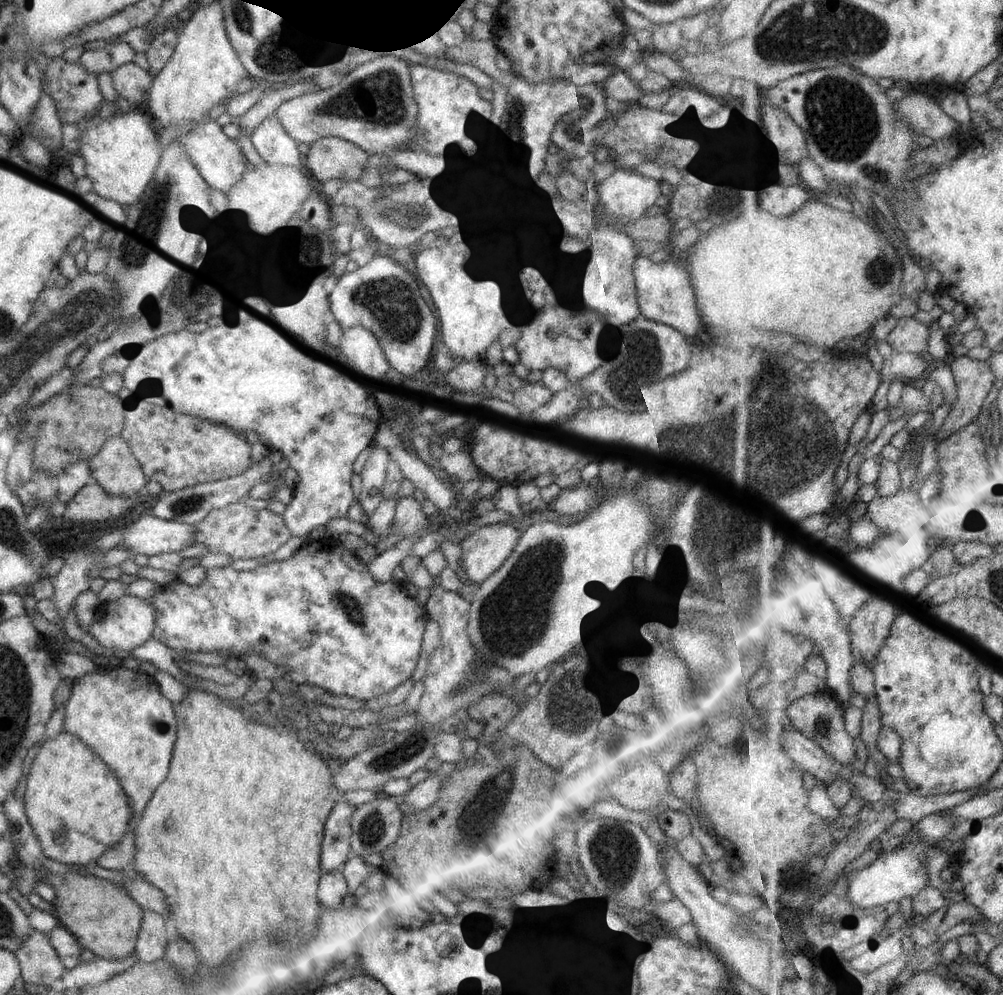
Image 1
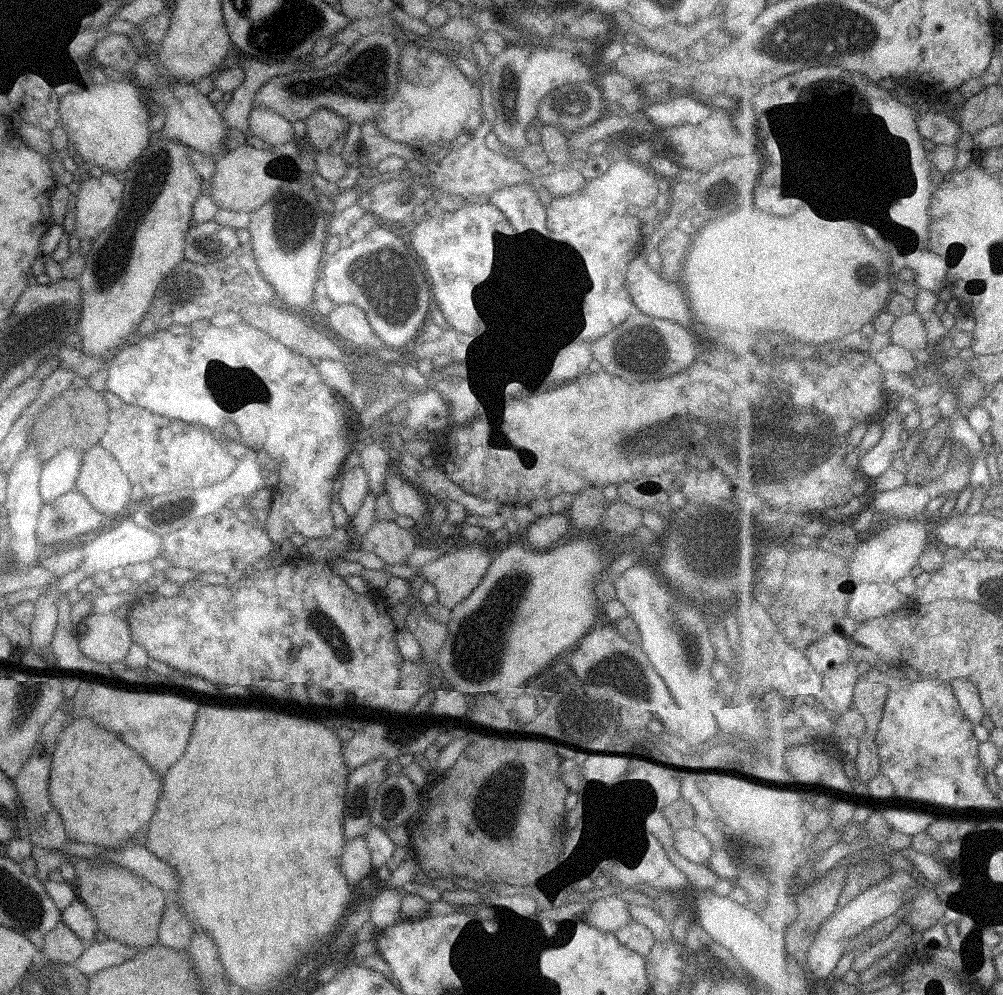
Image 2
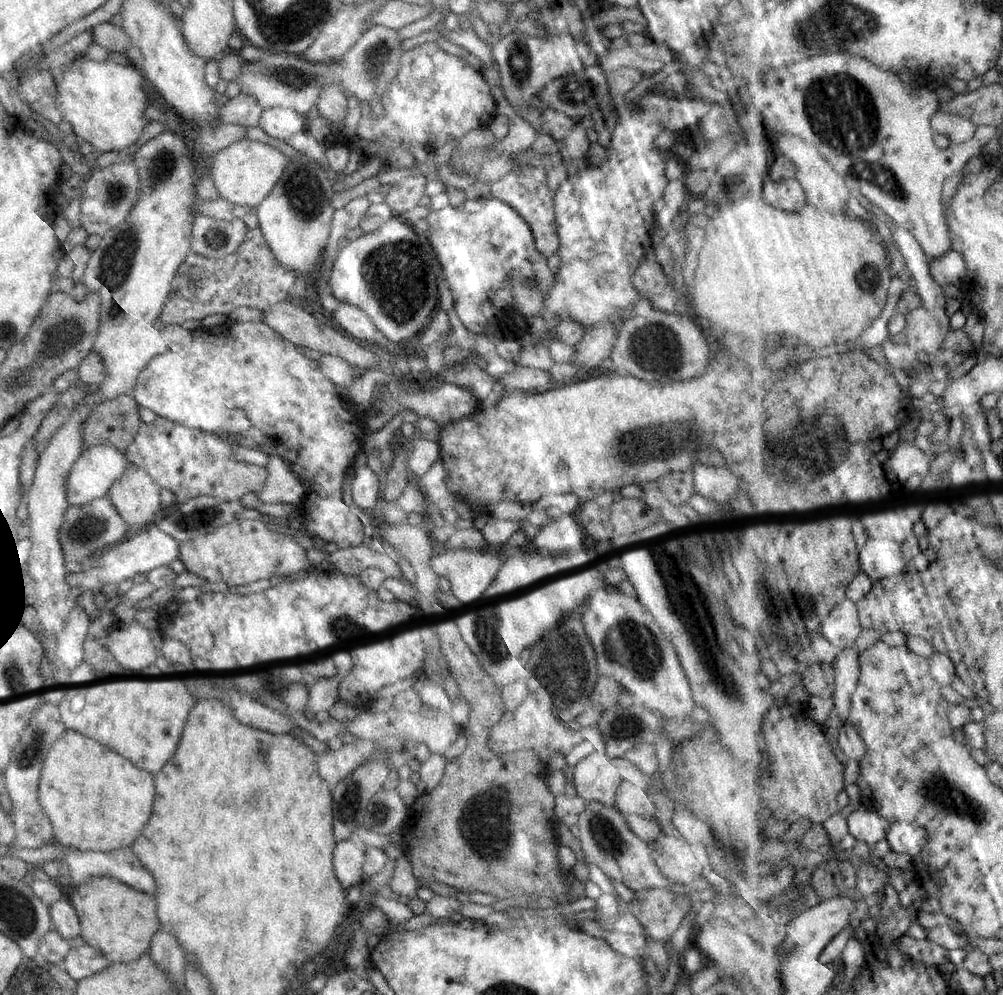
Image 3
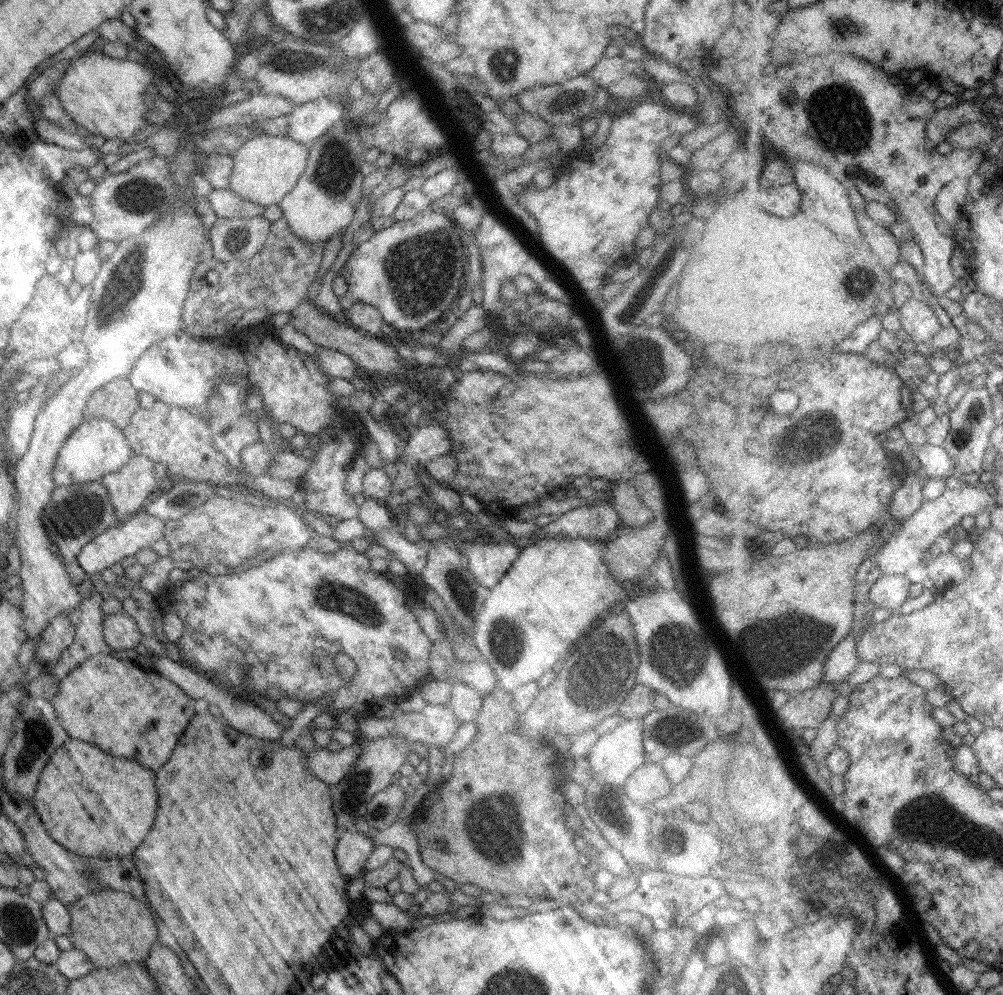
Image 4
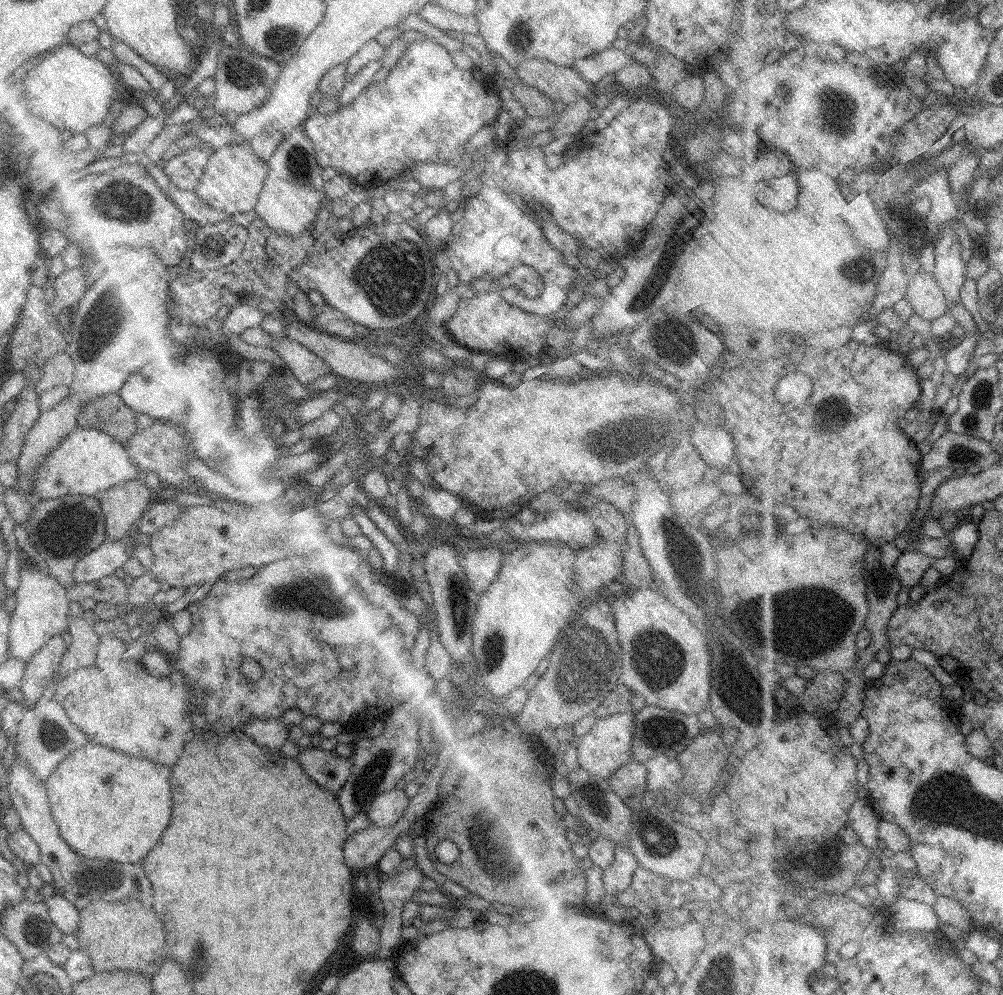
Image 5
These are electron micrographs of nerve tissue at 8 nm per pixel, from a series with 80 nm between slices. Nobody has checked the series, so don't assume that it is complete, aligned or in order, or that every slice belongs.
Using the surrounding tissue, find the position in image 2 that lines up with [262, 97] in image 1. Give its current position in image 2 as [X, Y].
[255, 74]

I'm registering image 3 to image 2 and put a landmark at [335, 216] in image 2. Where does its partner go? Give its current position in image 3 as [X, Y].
[343, 208]

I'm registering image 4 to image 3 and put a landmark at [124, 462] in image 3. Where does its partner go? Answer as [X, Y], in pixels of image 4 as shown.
[117, 443]

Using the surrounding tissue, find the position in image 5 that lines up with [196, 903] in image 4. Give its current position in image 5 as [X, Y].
[205, 906]

